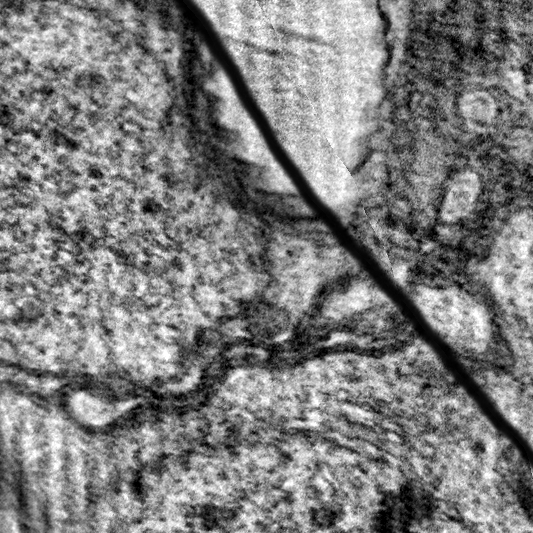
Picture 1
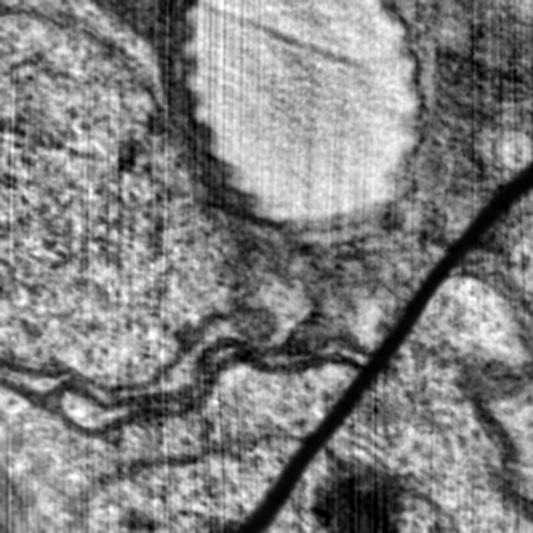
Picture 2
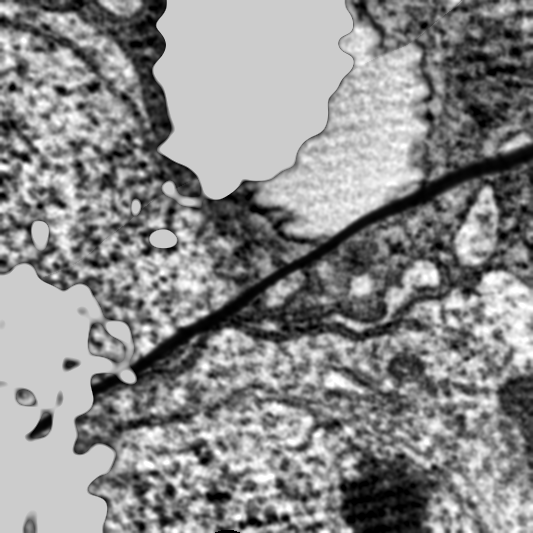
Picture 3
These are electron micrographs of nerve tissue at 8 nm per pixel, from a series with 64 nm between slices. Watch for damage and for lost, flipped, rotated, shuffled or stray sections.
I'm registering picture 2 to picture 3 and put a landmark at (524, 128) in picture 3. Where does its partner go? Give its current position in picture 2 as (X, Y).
(517, 134)

